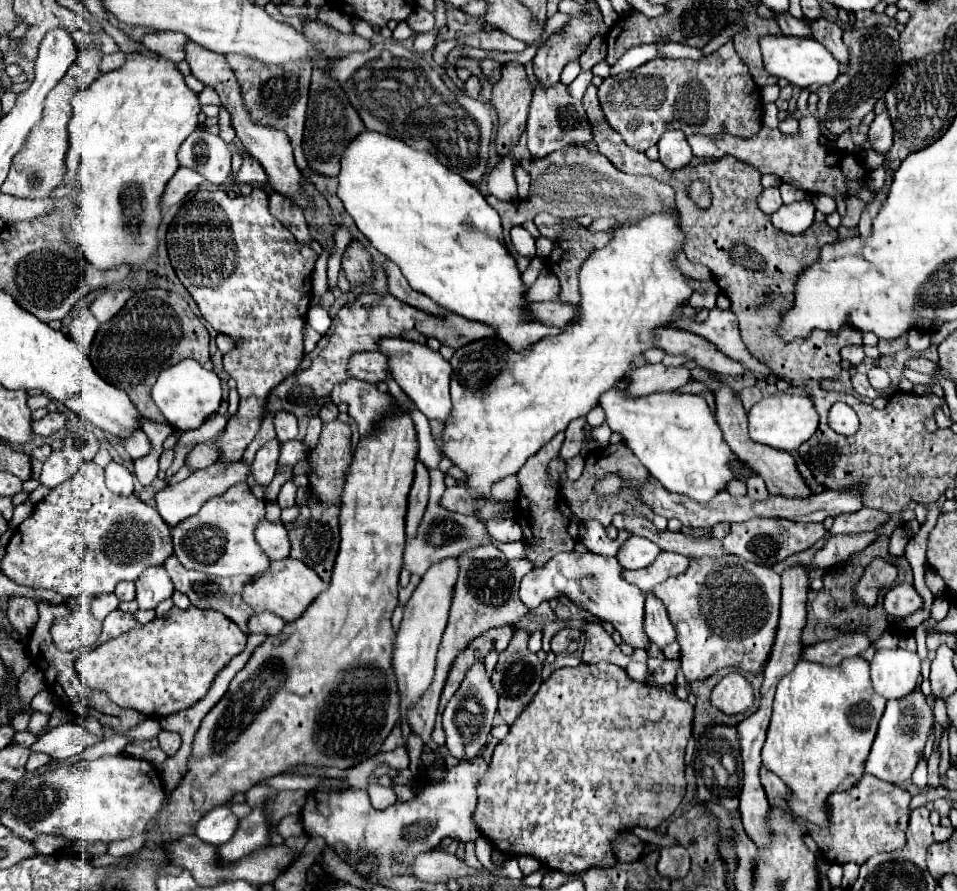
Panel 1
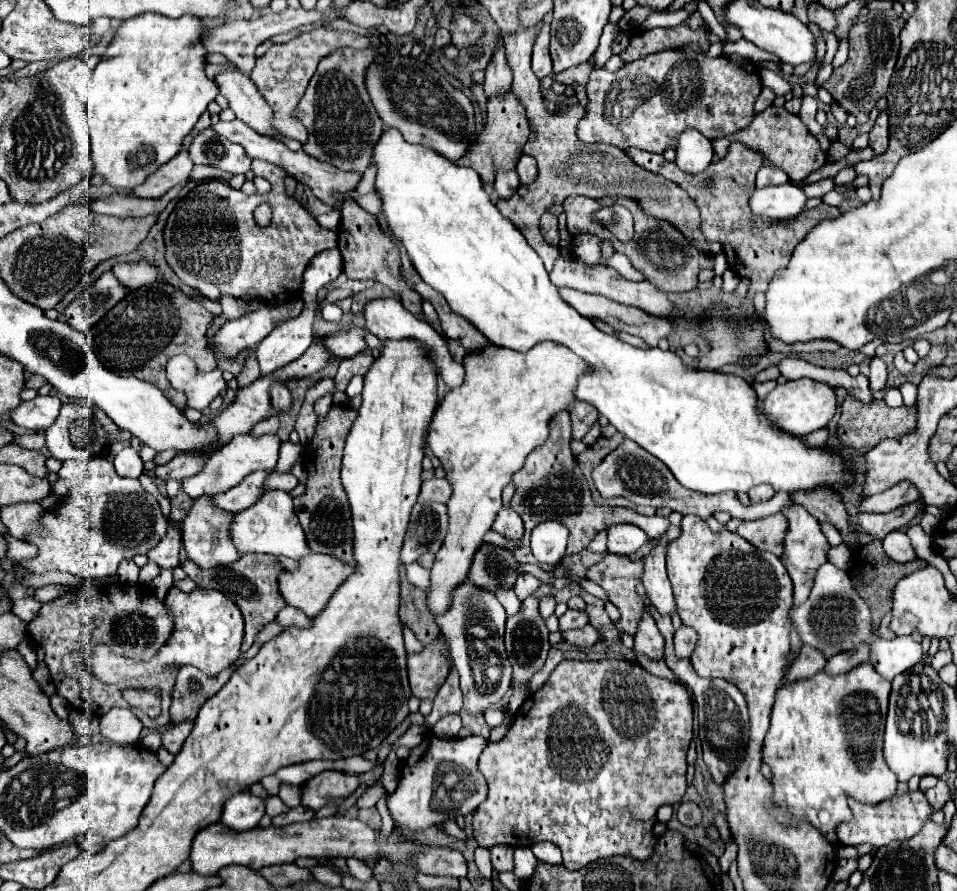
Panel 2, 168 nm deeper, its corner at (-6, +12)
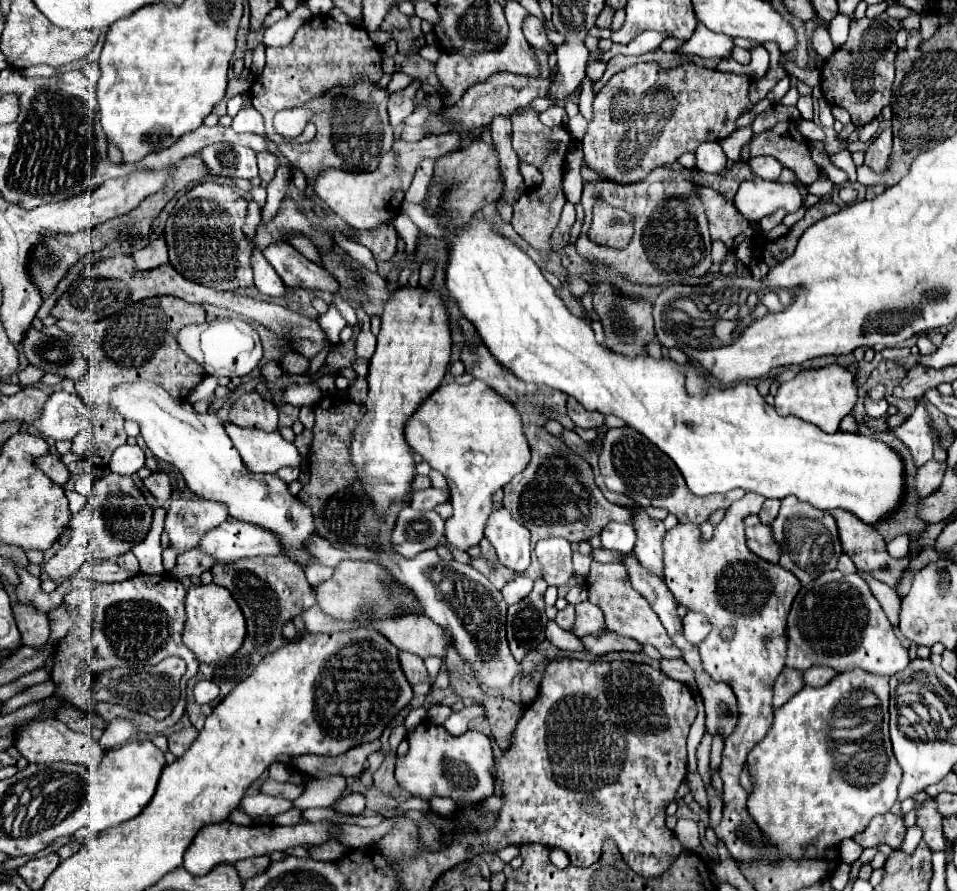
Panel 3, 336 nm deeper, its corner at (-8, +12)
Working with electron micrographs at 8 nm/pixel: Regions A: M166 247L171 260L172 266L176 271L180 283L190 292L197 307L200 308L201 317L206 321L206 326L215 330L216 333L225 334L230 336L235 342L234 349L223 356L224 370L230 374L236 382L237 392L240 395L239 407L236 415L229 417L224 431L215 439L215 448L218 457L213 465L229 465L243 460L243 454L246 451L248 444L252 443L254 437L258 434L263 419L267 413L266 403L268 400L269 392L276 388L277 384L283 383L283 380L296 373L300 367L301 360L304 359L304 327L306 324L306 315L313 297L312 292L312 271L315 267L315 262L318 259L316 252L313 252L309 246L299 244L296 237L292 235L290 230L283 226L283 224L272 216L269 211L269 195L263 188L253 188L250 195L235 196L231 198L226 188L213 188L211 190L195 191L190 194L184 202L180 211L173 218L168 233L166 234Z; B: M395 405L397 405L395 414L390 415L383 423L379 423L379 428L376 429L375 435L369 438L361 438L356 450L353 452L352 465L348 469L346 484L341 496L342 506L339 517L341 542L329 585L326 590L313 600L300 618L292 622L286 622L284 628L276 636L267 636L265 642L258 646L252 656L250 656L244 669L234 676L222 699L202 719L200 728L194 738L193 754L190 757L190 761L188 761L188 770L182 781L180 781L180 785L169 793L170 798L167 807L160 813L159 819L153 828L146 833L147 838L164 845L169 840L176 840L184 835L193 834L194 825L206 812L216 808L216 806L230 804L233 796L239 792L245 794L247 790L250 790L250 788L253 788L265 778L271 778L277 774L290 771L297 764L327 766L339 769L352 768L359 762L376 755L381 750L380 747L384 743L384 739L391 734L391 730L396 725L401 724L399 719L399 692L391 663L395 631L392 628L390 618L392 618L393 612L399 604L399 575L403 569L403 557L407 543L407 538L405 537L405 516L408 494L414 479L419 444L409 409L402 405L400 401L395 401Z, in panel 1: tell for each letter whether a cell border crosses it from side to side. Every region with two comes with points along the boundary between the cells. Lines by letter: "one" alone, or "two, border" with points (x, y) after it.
A: one
B: one

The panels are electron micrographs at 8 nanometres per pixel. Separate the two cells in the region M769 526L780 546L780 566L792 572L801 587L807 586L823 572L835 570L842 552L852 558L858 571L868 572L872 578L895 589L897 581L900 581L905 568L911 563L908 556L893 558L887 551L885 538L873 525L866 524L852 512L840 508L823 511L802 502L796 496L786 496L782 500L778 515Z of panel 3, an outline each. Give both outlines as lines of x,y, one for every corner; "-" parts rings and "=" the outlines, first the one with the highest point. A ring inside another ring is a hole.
786,496
782,500
776,519
769,526
772,528
776,543
780,546
780,566
792,572
800,581
801,587
807,586
823,572
837,568
836,564
843,549
836,521
827,514
827,511
814,508
796,496
=
838,508
827,511
827,514
830,514
836,521
843,552
852,558
857,570
868,572
872,578
876,578
876,580
896,589
897,581
900,581
905,568
911,563
910,558
908,556
899,559
893,558
887,551
885,538
874,529
873,525
866,524
858,516
854,516
852,512

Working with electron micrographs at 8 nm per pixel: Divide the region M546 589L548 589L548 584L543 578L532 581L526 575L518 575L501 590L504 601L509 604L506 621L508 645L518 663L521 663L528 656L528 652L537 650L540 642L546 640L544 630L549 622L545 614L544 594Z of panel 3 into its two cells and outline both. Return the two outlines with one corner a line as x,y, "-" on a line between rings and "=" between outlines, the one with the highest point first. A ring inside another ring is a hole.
518,575
514,580
508,582
502,588
502,596
504,601
509,605
516,604
520,600
528,597
528,594
533,590
534,581
526,577
526,575
=
539,578
533,584
533,590
524,600
508,605
507,611
507,640
514,659
521,663
528,652
537,650
544,636
549,619
545,614
544,594
548,584

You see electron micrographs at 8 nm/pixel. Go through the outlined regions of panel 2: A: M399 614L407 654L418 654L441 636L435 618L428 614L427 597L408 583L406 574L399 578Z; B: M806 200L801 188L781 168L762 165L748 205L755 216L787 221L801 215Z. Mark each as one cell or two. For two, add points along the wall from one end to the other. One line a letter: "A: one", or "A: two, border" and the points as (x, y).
A: two, border (403, 626), (405, 625), (424, 647)
B: two, border (791, 180), (773, 185), (755, 188)

